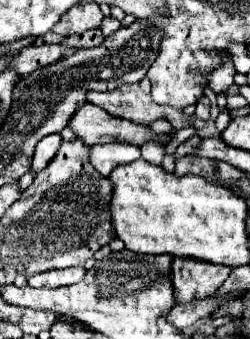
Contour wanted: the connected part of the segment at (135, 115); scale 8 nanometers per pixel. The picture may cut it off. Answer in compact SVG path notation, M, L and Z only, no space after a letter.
M142 79L140 83L126 83L120 85L114 91L88 91L86 101L100 105L114 117L124 117L128 121L136 121L136 124L151 124L156 119L166 119L172 125L172 133L190 127L196 119L196 115L186 115L180 109L172 109L166 105L158 105L150 101L150 81Z

